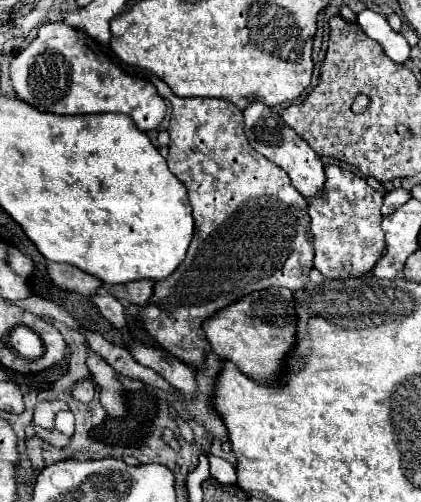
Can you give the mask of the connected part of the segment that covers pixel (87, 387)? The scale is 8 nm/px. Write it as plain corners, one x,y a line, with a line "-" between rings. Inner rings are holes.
88,375
84,378
84,381
78,381
74,385
74,397
82,403
90,403
94,398
94,385
92,382
92,376

